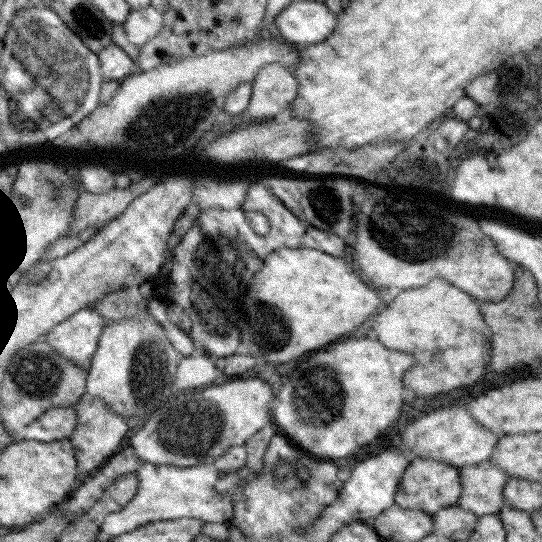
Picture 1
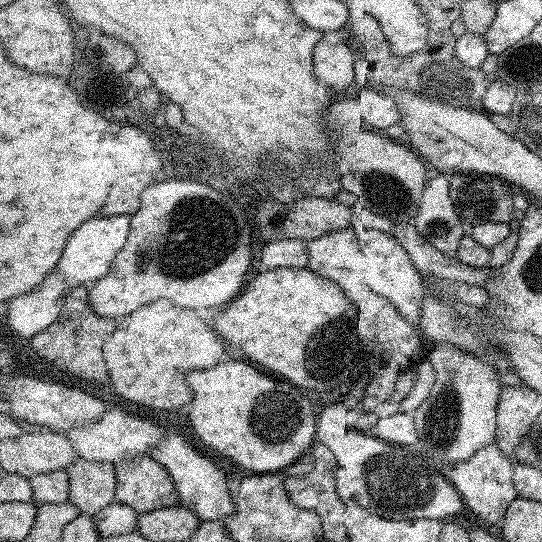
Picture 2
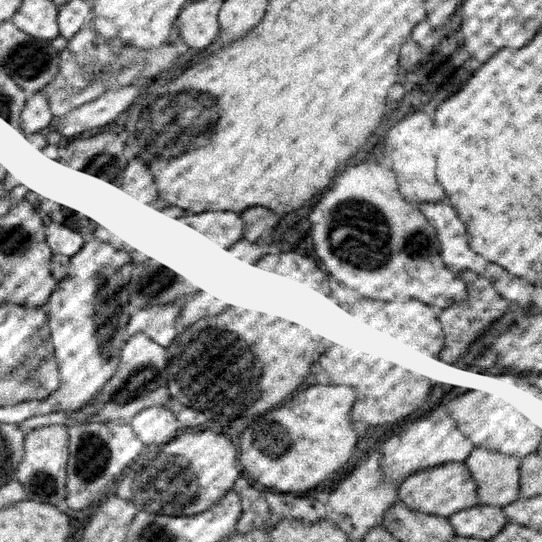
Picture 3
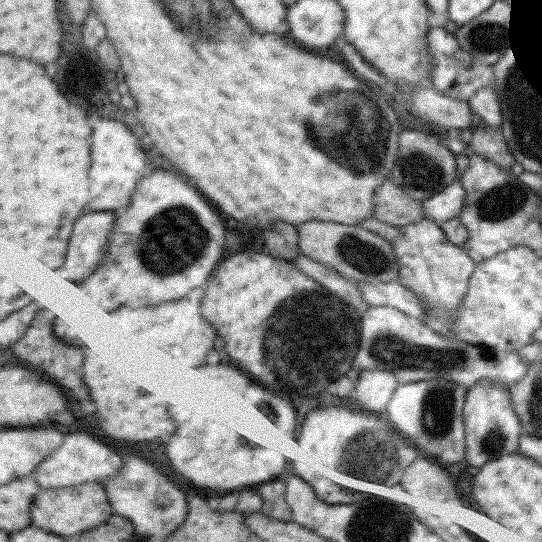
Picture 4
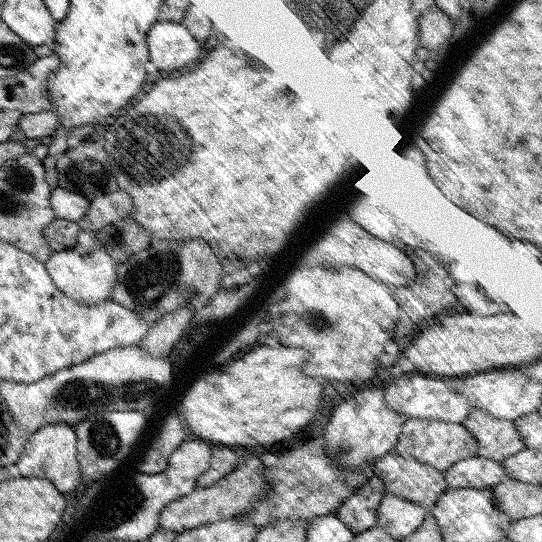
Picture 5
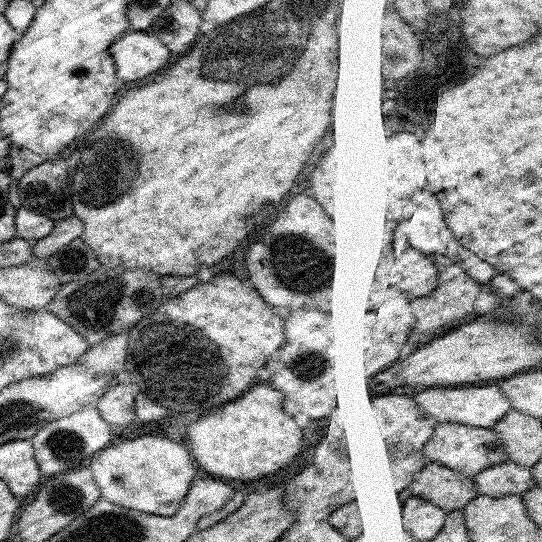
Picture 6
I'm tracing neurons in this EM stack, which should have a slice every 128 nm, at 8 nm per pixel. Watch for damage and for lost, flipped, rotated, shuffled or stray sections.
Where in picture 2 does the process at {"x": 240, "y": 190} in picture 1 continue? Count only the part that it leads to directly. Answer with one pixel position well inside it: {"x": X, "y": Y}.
{"x": 384, "y": 265}

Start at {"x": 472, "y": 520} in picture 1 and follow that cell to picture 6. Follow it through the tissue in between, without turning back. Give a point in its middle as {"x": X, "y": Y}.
{"x": 508, "y": 478}

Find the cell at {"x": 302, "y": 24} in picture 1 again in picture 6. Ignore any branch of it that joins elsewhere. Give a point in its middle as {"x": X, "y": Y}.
{"x": 136, "y": 55}

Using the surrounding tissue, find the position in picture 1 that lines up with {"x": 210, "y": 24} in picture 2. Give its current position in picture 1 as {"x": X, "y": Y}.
{"x": 394, "y": 45}

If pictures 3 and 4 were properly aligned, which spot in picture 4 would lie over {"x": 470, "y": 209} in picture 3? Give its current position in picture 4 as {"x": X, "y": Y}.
{"x": 53, "y": 227}

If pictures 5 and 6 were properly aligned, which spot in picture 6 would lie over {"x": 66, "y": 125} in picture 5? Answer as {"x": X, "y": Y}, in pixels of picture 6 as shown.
{"x": 32, "y": 143}

